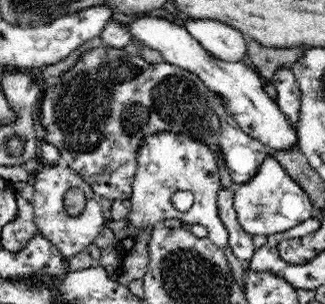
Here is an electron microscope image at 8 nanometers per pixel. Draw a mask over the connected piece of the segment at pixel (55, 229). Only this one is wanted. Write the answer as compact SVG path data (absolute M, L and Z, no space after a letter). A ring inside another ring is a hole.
M62 163L41 164L39 170L35 173L33 182L33 212L35 213L34 221L37 225L37 231L40 231L42 236L46 236L46 238L50 239L51 243L57 247L58 251L60 251L66 259L78 255L80 251L87 251L88 246L94 243L94 238L99 234L100 229L107 225L99 200L91 190L91 187L78 175L78 172L75 172L68 165ZM72 187L78 187L78 189L82 189L82 191L86 193L86 209L84 209L78 217L68 217L62 207L64 193L66 193L68 189L72 189Z

